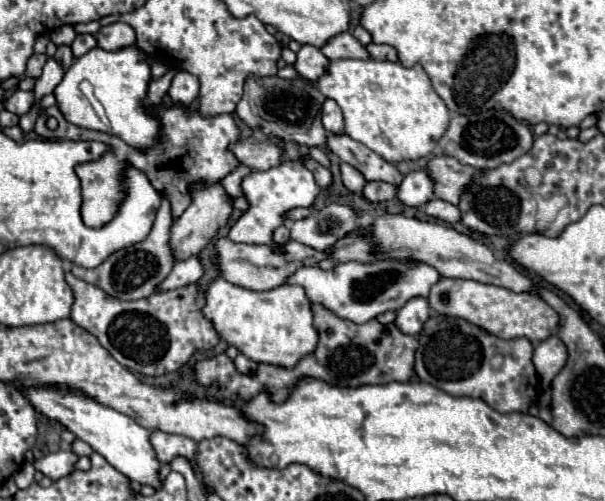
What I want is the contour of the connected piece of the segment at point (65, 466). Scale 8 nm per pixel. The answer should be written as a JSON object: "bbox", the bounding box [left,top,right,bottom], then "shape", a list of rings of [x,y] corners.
{"bbox":[35,448,79,482],"shape":[[[63,448],[59,452],[53,452],[53,454],[47,454],[39,460],[35,460],[35,468],[55,482],[63,476],[69,476],[75,470],[77,460],[79,460],[79,456],[75,452]]]}

